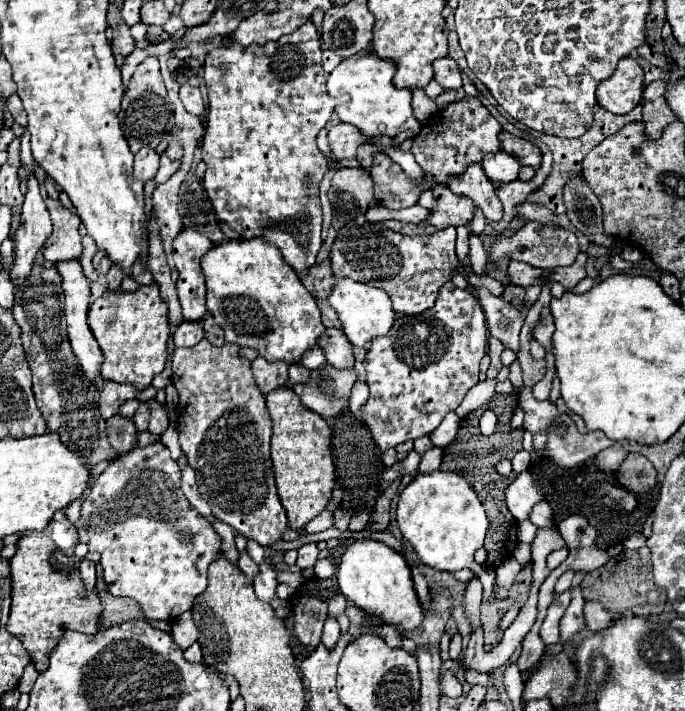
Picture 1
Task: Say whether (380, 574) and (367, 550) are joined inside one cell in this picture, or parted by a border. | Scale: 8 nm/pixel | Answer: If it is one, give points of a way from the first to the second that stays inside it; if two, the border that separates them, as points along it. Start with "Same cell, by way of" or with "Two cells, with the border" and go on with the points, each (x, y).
Same cell, by way of (368, 563)

